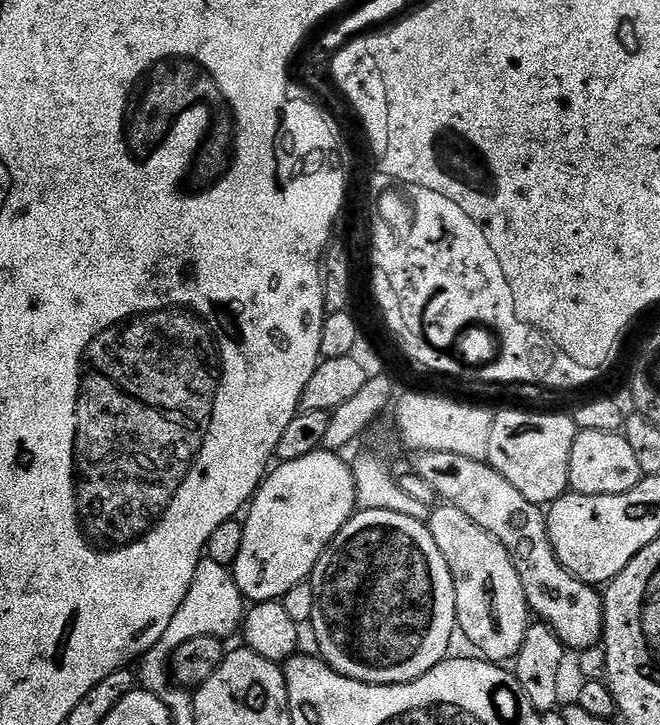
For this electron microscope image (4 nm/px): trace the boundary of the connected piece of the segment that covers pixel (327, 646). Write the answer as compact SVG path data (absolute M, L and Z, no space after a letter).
M360 510L349 518L346 526L338 530L330 546L318 558L314 566L310 583L314 590L314 614L310 621L310 629L316 635L316 644L320 647L319 655L325 664L348 676L352 680L361 680L367 684L409 684L426 675L434 666L438 666L449 655L448 647L452 644L452 635L457 635L456 622L456 584L450 574L450 566L446 566L446 558L442 558L442 550L434 542L427 523L415 520L406 514L394 514L394 510Z

